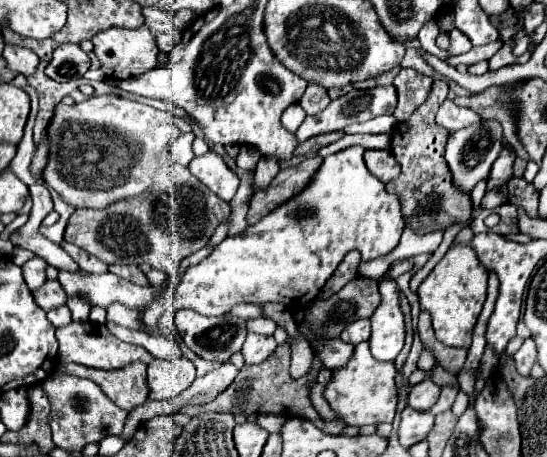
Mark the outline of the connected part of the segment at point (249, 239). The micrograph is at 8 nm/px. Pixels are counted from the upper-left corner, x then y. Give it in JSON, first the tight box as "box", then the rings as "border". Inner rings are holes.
{"box":[168,146,402,316],"border":[[[350,146],[326,156],[302,194],[248,226],[242,236],[228,236],[206,260],[188,266],[168,312],[190,308],[204,316],[222,316],[240,302],[280,302],[292,312],[302,310],[318,296],[350,250],[358,250],[364,262],[374,260],[398,244],[402,230],[398,196],[388,194],[384,184],[368,172],[364,148]]]}

